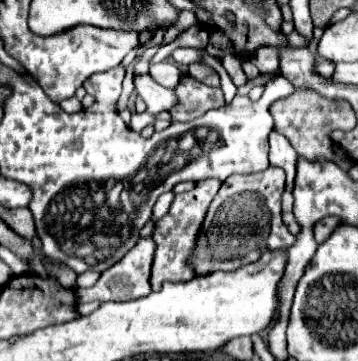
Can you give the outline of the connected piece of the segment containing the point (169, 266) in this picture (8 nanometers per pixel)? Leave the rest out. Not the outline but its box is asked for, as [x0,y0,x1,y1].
[152,179,220,291]

